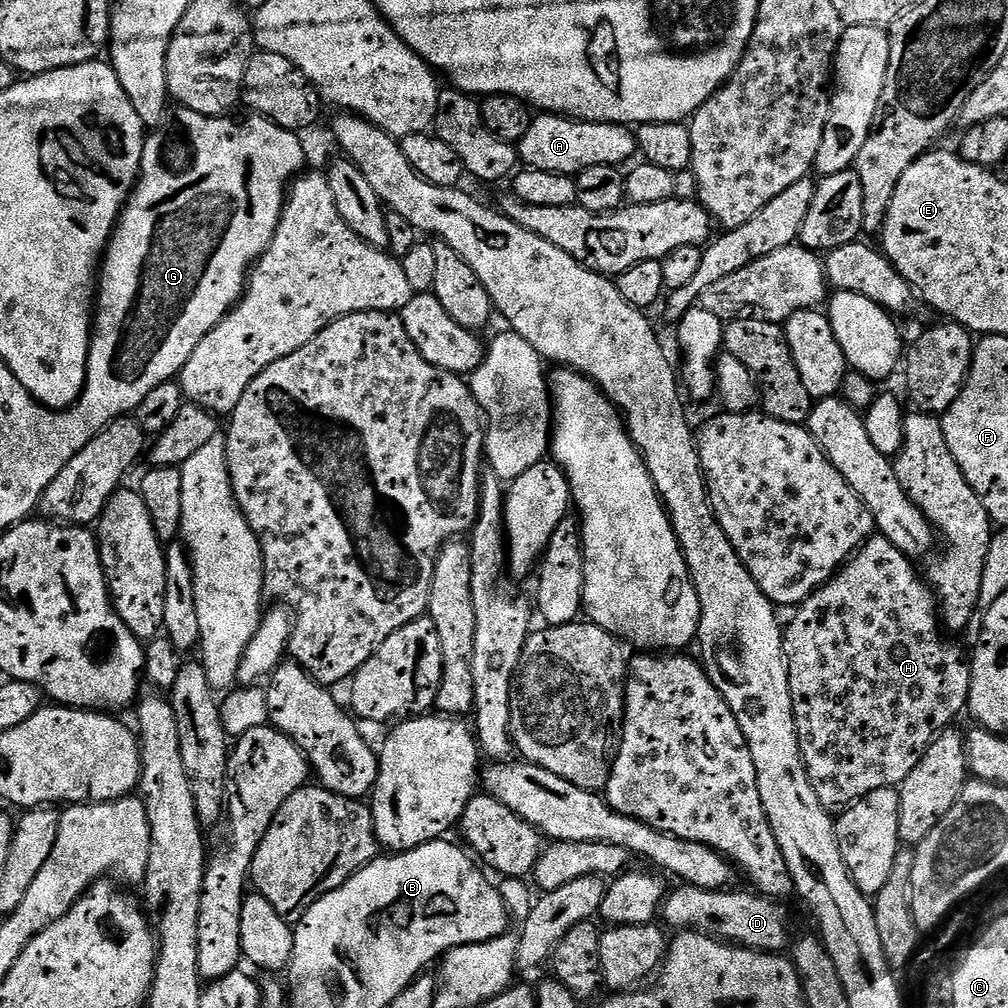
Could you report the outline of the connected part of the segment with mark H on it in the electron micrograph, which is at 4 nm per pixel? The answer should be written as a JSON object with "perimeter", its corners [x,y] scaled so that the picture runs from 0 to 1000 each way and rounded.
{"perimeter":[[[867,530],[843,553],[840,560],[825,572],[821,578],[798,598],[789,604],[790,612],[781,616],[777,624],[778,629],[778,654],[782,657],[782,676],[784,677],[784,692],[788,704],[790,727],[794,737],[794,747],[800,760],[800,768],[804,772],[804,780],[808,780],[808,788],[812,788],[812,796],[822,804],[836,804],[849,794],[855,793],[859,788],[876,782],[889,782],[896,778],[903,764],[911,760],[917,751],[917,746],[922,738],[945,717],[944,714],[960,700],[960,689],[964,680],[964,661],[961,652],[935,626],[935,616],[931,610],[929,588],[924,579],[908,563],[906,557],[898,552],[887,538],[878,532]]]}

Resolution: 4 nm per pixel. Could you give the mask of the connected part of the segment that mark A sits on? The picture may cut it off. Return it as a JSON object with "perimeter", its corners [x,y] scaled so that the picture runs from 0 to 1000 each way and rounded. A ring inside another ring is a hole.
{"perimeter":[[[551,113],[533,114],[526,129],[514,140],[515,158],[523,166],[568,177],[583,166],[622,164],[622,159],[632,151],[631,133],[626,126],[594,119],[564,119]]]}

